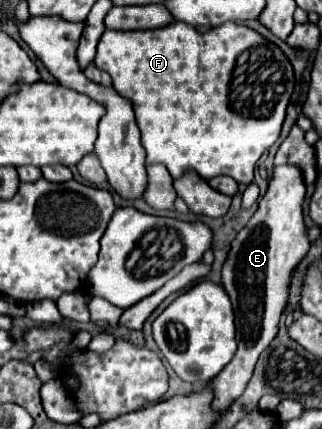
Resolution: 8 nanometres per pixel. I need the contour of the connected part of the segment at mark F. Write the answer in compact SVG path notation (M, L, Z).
M181 21L153 31L107 29L99 39L95 65L107 71L115 91L133 103L147 163L163 163L173 179L179 179L191 169L205 181L217 175L229 175L237 183L249 185L255 163L281 133L285 109L295 85L293 67L283 51L253 29L235 23L225 23L205 33Z

